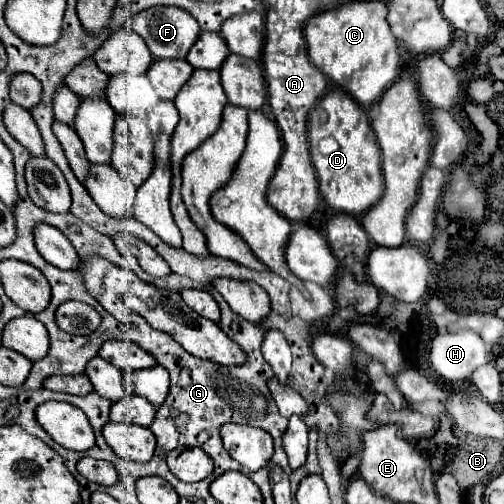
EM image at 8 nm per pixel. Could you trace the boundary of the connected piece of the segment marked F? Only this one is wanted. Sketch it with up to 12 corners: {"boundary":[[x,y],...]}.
{"boundary":[[180,7],[140,11],[136,33],[158,59],[186,57],[200,35]]}

